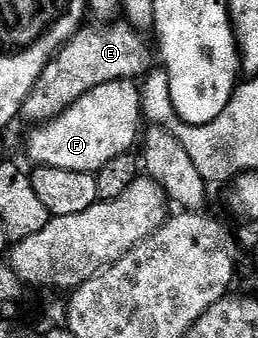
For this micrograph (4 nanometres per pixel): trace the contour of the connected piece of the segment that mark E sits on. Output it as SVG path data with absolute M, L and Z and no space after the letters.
M126 22L93 27L79 28L78 33L53 57L54 60L47 63L42 77L34 84L20 113L21 119L27 120L27 125L37 126L56 119L96 86L147 75L146 44L142 41L144 36L141 31Z

